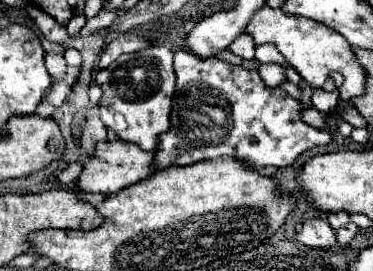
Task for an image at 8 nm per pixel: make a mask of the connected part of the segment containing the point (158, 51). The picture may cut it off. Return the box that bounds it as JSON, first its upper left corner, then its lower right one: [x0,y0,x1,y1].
[96,45,176,151]

